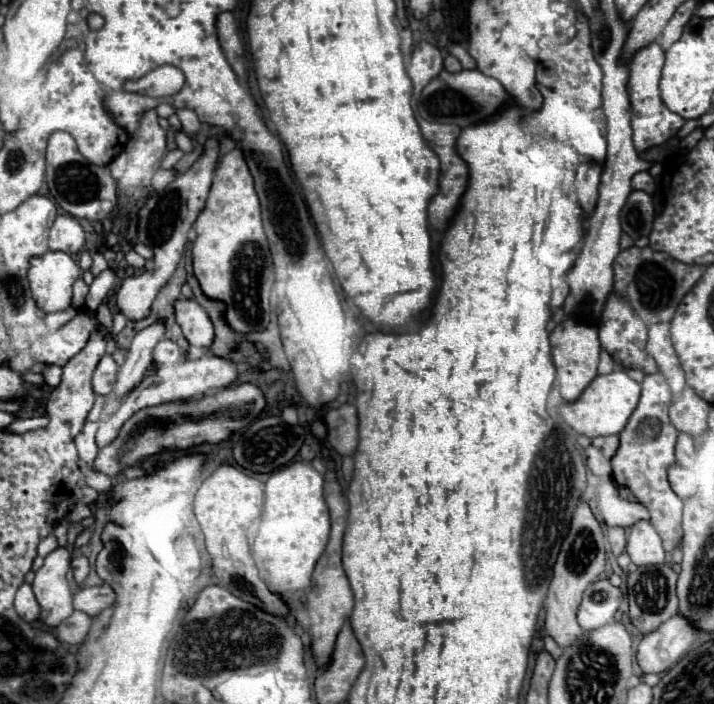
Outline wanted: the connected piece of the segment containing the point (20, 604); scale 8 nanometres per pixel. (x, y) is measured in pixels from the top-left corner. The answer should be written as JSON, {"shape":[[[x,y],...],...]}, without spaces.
{"shape":[[[22,584],[16,592],[16,600],[14,600],[14,608],[18,612],[18,616],[26,622],[36,622],[40,616],[40,606],[36,602],[36,596],[32,592],[30,584]]]}

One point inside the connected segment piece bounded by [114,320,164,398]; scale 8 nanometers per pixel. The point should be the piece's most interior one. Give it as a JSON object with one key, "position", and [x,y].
{"position":[138,360]}

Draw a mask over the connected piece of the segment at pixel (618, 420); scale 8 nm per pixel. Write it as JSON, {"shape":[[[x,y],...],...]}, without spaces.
{"shape":[[[614,370],[610,374],[596,376],[580,394],[580,398],[576,398],[574,402],[564,402],[558,408],[558,414],[578,434],[584,434],[588,438],[610,436],[622,432],[622,426],[626,426],[626,418],[630,418],[634,406],[638,404],[638,398],[640,398],[640,384],[634,382],[624,370]]]}

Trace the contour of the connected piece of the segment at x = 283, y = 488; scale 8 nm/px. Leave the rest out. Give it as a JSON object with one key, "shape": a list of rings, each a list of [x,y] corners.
{"shape":[[[292,462],[272,472],[264,488],[264,508],[258,534],[252,542],[252,558],[268,588],[274,592],[304,590],[330,534],[330,514],[324,500],[324,478],[308,462]]]}

